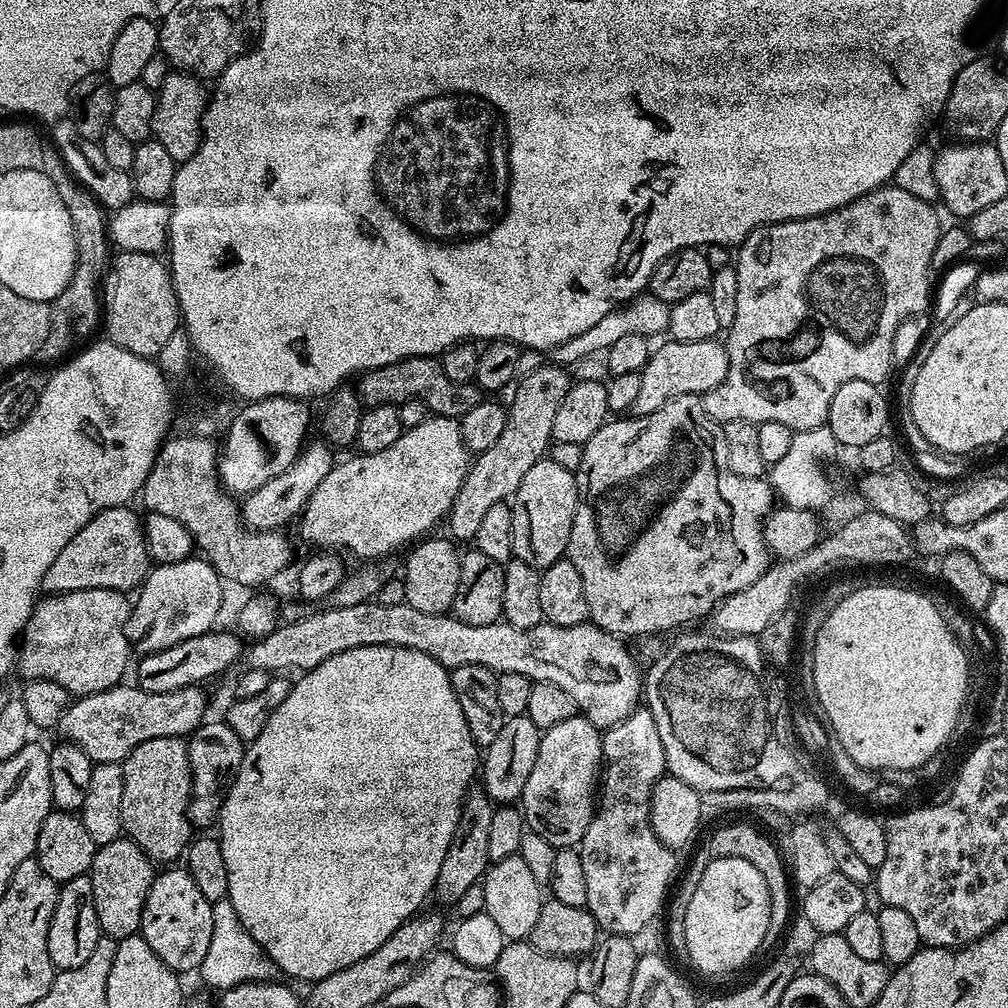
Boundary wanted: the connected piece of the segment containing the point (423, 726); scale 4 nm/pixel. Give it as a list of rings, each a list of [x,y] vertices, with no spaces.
[[[358,646],[354,650],[342,650],[342,654],[334,654],[334,658],[326,658],[326,662],[322,662],[316,668],[307,669],[301,676],[304,677],[297,684],[293,683],[289,687],[283,702],[277,708],[272,709],[266,726],[262,726],[262,734],[258,734],[258,738],[251,740],[245,747],[242,766],[238,770],[235,780],[232,781],[232,785],[228,787],[224,803],[220,806],[218,839],[222,846],[222,858],[226,858],[226,878],[230,878],[227,900],[234,906],[234,910],[238,914],[242,926],[246,926],[250,938],[254,938],[254,942],[258,942],[258,946],[262,946],[262,950],[272,959],[272,963],[281,973],[285,972],[286,975],[293,976],[296,980],[315,982],[346,966],[354,966],[354,962],[366,958],[366,954],[374,954],[374,950],[378,950],[378,946],[382,946],[382,942],[386,942],[386,938],[393,936],[402,927],[405,920],[411,920],[423,909],[420,907],[423,906],[424,899],[431,892],[433,895],[438,870],[442,870],[446,850],[450,850],[452,839],[460,827],[460,811],[464,809],[464,800],[468,796],[468,789],[473,787],[475,780],[472,779],[475,776],[477,779],[478,776],[478,749],[470,734],[470,726],[466,726],[466,714],[462,714],[462,706],[458,706],[458,698],[454,694],[449,669],[442,667],[434,658],[430,658],[430,654],[422,654],[422,650],[410,650],[402,646]]]

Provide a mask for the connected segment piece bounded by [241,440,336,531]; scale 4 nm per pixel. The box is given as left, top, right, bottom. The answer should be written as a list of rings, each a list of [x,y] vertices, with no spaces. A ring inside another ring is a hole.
[[[309,441],[296,456],[294,462],[282,470],[281,474],[264,483],[258,490],[249,493],[241,505],[241,519],[252,531],[275,531],[288,520],[293,520],[303,511],[317,486],[334,467],[334,452],[327,441]]]

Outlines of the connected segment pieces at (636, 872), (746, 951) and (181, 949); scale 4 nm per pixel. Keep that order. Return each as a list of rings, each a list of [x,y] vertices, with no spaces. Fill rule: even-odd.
[[[647,706],[635,708],[622,722],[607,729],[602,739],[606,763],[598,788],[599,807],[578,845],[586,873],[586,907],[596,919],[597,929],[636,938],[656,915],[661,915],[676,872],[677,853],[656,837],[650,814],[652,791],[666,772],[664,747]]]
[[[720,854],[704,868],[692,897],[683,905],[686,914],[685,934],[687,959],[700,972],[708,976],[716,976],[719,972],[732,972],[740,968],[755,952],[762,949],[762,938],[766,938],[766,930],[770,926],[770,890],[766,890],[766,881],[758,874],[755,866],[750,866],[746,858],[738,858],[734,854]]]
[[[180,866],[169,867],[172,868],[169,872],[161,871],[153,880],[150,894],[146,894],[139,935],[173,972],[195,973],[202,958],[206,958],[206,950],[210,950],[210,934],[214,934],[213,904],[198,890],[191,874],[183,867],[176,867]]]

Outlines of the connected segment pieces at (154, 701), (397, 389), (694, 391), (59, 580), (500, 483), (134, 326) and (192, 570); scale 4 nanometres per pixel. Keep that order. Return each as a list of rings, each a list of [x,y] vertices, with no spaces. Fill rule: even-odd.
[[[128,682],[89,696],[73,699],[58,725],[63,739],[78,744],[96,764],[120,764],[142,742],[150,738],[189,737],[205,723],[208,696],[203,687],[191,684],[162,694],[144,692]]]
[[[410,356],[390,366],[373,368],[359,377],[358,395],[361,405],[373,408],[383,404],[399,405],[407,400],[421,400],[429,413],[459,418],[478,406],[482,393],[475,383],[458,384],[446,378],[446,370],[439,359],[430,356]]]
[[[669,339],[660,349],[648,357],[646,366],[640,372],[642,378],[638,386],[638,399],[630,409],[633,417],[653,416],[666,402],[679,396],[703,397],[705,392],[714,390],[728,373],[728,349],[719,339],[702,342],[678,342]]]
[[[131,507],[107,508],[93,516],[54,558],[50,570],[42,581],[49,593],[73,592],[83,588],[105,588],[115,592],[131,593],[141,583],[140,563],[146,560],[146,545],[141,517],[131,512]]]
[[[544,362],[532,373],[519,377],[516,384],[514,402],[506,408],[508,421],[498,437],[498,442],[490,446],[490,450],[479,453],[471,461],[470,467],[458,494],[452,503],[452,511],[446,517],[447,535],[453,541],[475,541],[478,526],[482,526],[482,514],[490,510],[490,506],[505,503],[515,496],[522,478],[538,461],[545,459],[550,445],[553,443],[554,414],[558,414],[558,406],[562,406],[562,398],[573,384],[573,377],[568,377],[569,369],[556,362]]]
[[[120,252],[117,257],[111,261],[102,280],[102,328],[108,331],[107,339],[122,346],[122,350],[130,350],[135,356],[156,358],[170,334],[182,324],[169,265],[150,252]]]
[[[203,558],[179,560],[173,564],[156,564],[153,572],[143,577],[140,597],[131,605],[126,631],[128,643],[137,653],[147,654],[178,646],[186,638],[213,631],[220,612],[222,578],[214,565]]]

